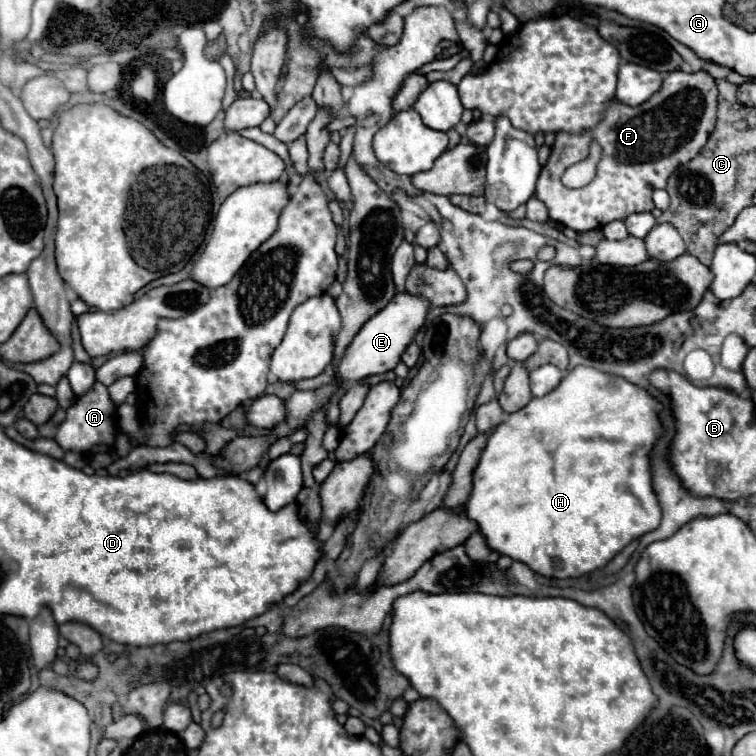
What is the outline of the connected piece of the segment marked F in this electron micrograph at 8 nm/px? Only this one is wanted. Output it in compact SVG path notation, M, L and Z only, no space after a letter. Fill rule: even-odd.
M675 70L665 74L661 88L641 106L625 106L611 100L601 122L581 134L559 132L547 164L541 168L533 198L547 204L551 220L587 232L603 228L613 220L625 220L633 212L649 212L655 208L653 190L665 188L667 178L683 164L693 160L705 146L715 128L717 84L707 72L687 74ZM591 142L599 142L603 156L597 164L595 178L577 190L561 184L563 172L589 156Z

